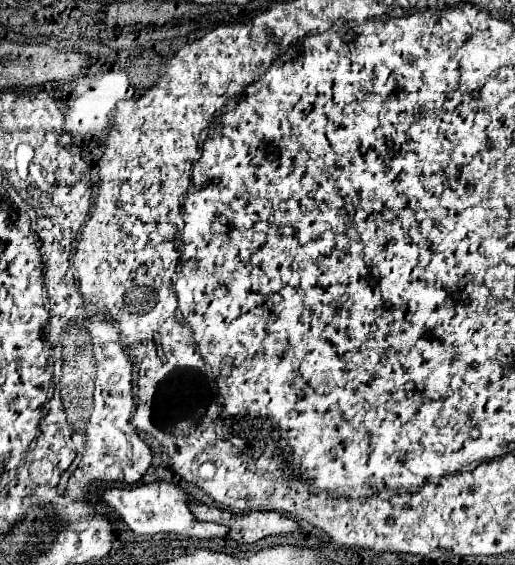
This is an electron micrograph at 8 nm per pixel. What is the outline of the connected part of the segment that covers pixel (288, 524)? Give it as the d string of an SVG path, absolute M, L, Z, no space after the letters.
M195 504L195 516L203 522L217 522L231 528L229 536L235 538L237 544L253 544L265 536L289 534L297 530L297 522L281 516L279 512L251 512L235 516L213 506Z

